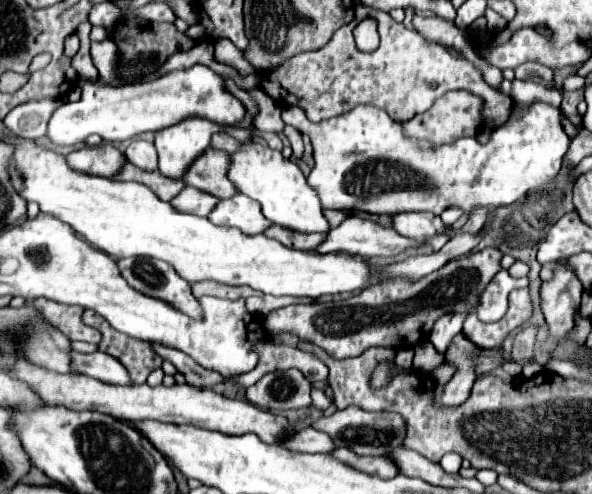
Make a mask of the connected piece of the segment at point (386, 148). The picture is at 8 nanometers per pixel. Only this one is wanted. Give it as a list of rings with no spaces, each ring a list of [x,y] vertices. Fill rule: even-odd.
[[[533,103],[529,111],[525,111],[519,119],[497,127],[491,133],[487,145],[481,145],[475,137],[461,137],[459,141],[437,149],[433,149],[427,141],[407,139],[401,125],[393,121],[383,109],[377,109],[373,105],[359,105],[349,113],[319,123],[307,121],[301,109],[283,107],[283,121],[311,137],[315,167],[311,169],[307,183],[319,193],[319,201],[325,209],[359,209],[387,215],[401,211],[431,211],[439,215],[451,205],[459,205],[465,213],[477,205],[511,205],[527,191],[549,183],[559,173],[561,159],[571,143],[561,123],[561,109],[547,103]]]

